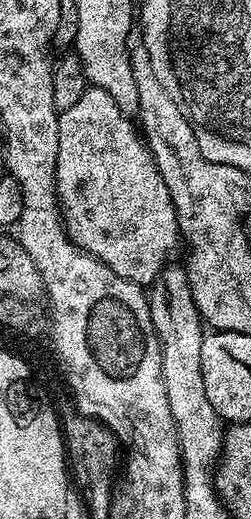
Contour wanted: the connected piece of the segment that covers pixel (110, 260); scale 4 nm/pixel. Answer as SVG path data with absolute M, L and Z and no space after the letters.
M88 87L85 88L84 94L82 95L82 99L78 99L78 103L74 103L74 107L70 107L69 109L63 110L59 114L60 119L60 142L58 143L58 159L56 160L56 193L60 196L60 207L62 210L62 221L63 224L66 226L68 230L69 237L72 238L73 241L76 242L77 245L80 246L80 248L85 249L86 252L91 253L93 257L99 257L100 262L102 262L104 265L109 265L112 270L114 270L115 273L118 275L122 275L126 279L130 279L132 282L135 283L135 285L141 286L141 287L148 287L148 284L155 282L157 278L159 278L166 262L169 260L168 252L172 249L172 244L175 243L176 239L178 241L178 228L177 228L177 222L176 222L176 213L175 213L175 207L174 203L172 202L170 191L167 190L166 183L164 182L164 179L162 175L159 173L159 167L156 164L155 159L152 157L152 153L150 152L145 138L141 136L141 134L138 132L137 126L134 124L132 126L132 121L127 112L125 110L122 110L118 107L118 103L114 101L114 99L108 94L106 91L102 89L98 89L95 87Z

